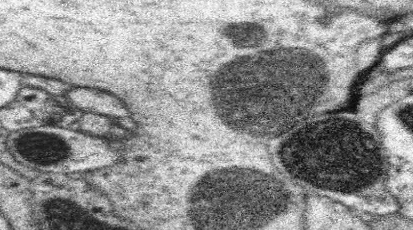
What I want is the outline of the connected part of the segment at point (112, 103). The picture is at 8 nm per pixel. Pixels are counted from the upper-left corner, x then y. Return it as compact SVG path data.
M70 86L65 97L72 109L81 113L94 112L113 120L116 120L114 117L130 117L130 111L120 99L101 89Z

